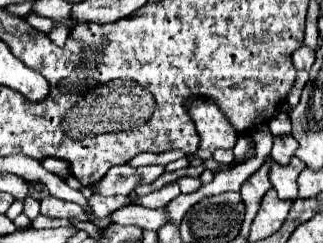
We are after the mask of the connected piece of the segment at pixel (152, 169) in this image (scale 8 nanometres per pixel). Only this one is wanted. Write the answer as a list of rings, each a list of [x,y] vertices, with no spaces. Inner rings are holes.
[[[130,164],[114,166],[98,184],[92,186],[92,190],[102,196],[118,196],[118,194],[128,196],[134,192],[138,184],[152,184],[162,172],[164,166],[140,166],[140,168],[134,168]]]

